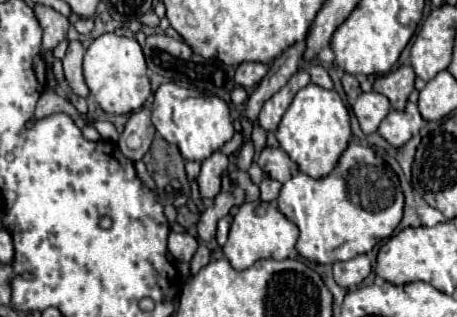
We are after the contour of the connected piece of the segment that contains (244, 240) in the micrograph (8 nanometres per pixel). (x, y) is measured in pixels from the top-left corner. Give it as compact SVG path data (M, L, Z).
M248 201L242 203L238 213L234 215L234 221L230 225L230 237L226 245L222 247L226 259L232 263L234 269L242 271L248 269L258 259L288 259L294 255L294 245L298 239L298 227L288 221L276 203L264 203L264 201Z

